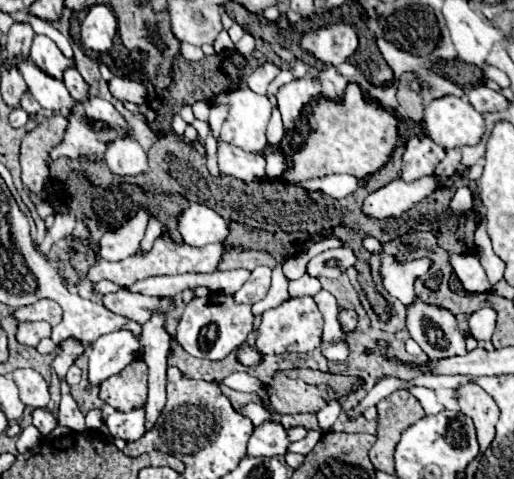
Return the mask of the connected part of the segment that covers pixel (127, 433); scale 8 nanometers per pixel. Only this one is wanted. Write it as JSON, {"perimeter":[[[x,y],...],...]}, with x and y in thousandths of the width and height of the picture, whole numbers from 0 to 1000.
{"perimeter":[[[261,852],[253,860],[233,860],[222,856],[210,873],[206,873],[206,889],[214,898],[214,906],[222,914],[237,914],[237,919],[268,919],[280,902],[276,889],[284,885],[284,852]]]}

